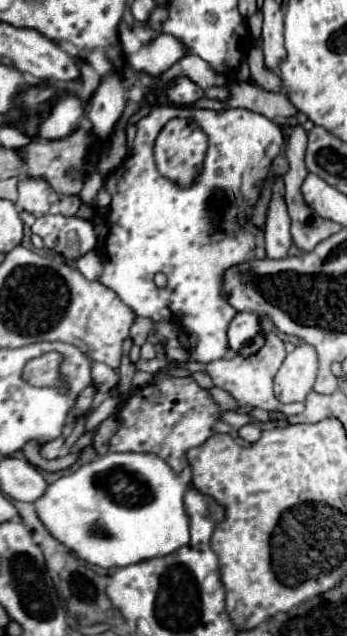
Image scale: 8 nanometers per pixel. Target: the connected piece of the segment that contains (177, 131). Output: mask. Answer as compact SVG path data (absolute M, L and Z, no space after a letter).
M172 119L166 123L164 131L160 131L160 135L156 139L154 155L156 155L158 171L166 179L174 181L178 187L190 187L202 171L206 149L208 149L208 137L194 119Z

